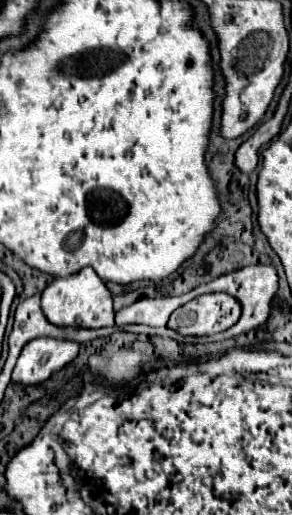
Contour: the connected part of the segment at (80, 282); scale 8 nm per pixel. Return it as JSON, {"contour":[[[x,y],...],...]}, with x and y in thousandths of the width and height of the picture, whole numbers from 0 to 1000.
{"contour":[[[301,518],[253,530],[247,538],[185,542],[144,565],[144,608],[178,631],[199,631],[199,635],[281,635],[281,639],[390,635],[384,573],[363,561],[356,546],[329,538],[329,526]]]}

